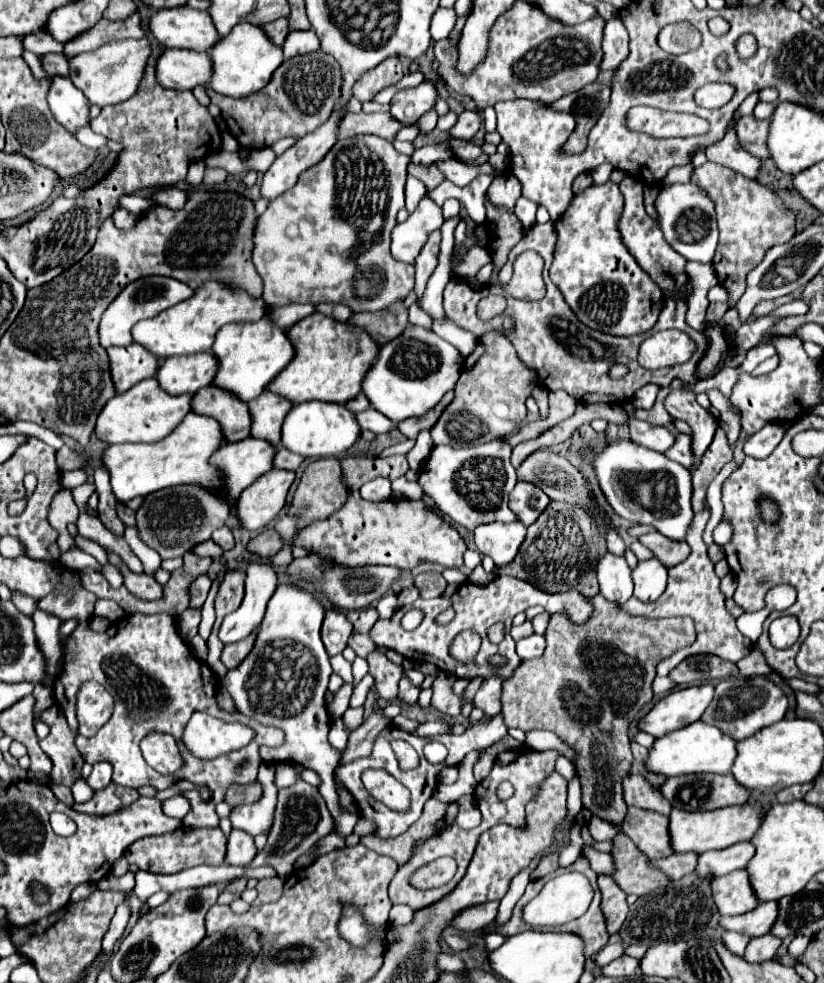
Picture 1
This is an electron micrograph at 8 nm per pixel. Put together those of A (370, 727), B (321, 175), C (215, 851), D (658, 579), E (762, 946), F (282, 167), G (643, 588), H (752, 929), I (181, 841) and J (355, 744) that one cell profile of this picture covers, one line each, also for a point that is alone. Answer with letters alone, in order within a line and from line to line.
A J
B
C I
D G
E
F
H

